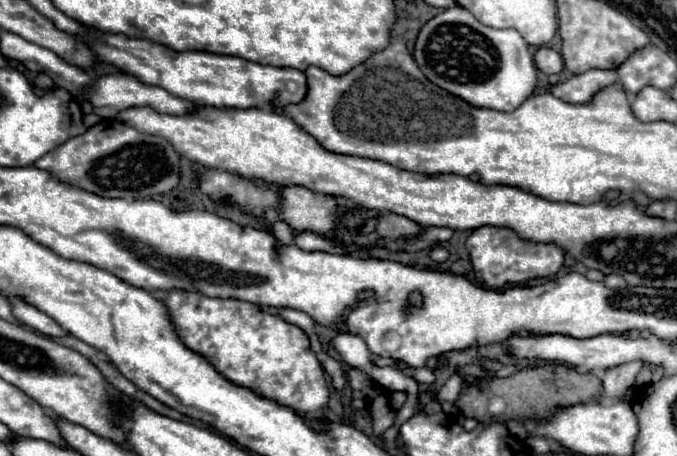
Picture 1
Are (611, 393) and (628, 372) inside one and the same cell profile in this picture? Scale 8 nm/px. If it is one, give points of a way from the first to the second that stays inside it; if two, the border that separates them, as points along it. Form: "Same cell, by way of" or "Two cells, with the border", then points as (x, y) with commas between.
Same cell, by way of (620, 382)

